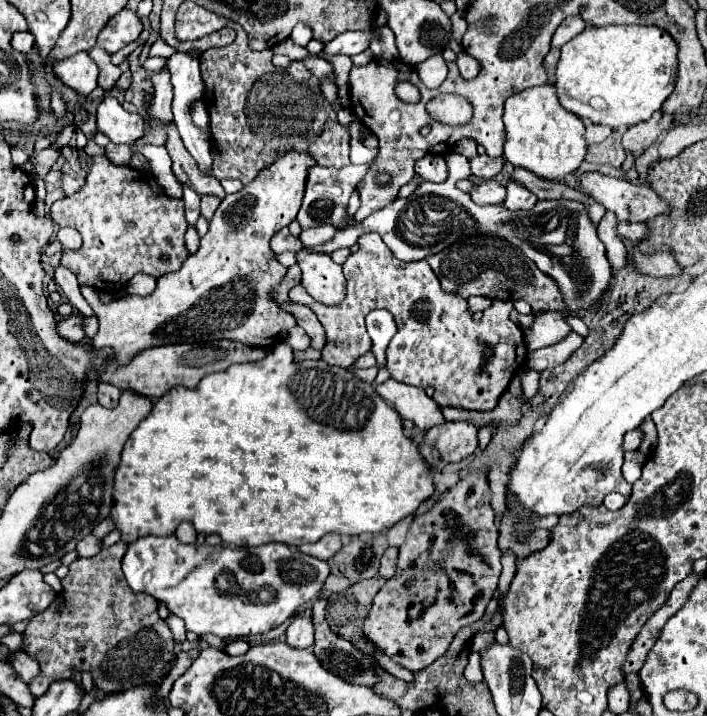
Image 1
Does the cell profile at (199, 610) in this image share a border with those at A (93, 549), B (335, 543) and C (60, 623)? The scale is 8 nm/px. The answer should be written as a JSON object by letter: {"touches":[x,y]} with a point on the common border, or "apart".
{"A":"apart","B":{"touches":[311,555]},"C":{"touches":[128,582]}}

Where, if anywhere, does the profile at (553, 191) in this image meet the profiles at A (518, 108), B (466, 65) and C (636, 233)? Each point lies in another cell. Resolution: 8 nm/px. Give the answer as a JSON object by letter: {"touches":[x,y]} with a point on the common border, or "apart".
{"A":{"touches":[536,174]},"B":"apart","C":"apart"}

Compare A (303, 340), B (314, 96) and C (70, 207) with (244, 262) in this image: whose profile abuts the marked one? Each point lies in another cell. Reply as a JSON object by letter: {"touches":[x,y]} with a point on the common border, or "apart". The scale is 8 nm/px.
{"A":{"touches":[288,332]},"B":{"touches":[280,156]},"C":{"touches":[174,271]}}

